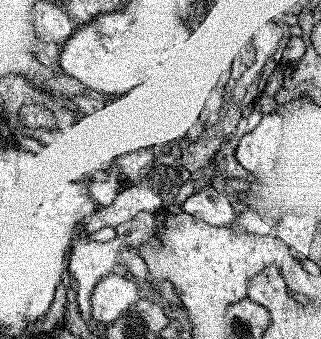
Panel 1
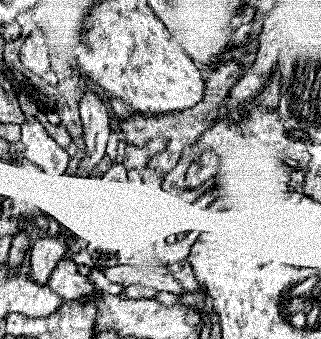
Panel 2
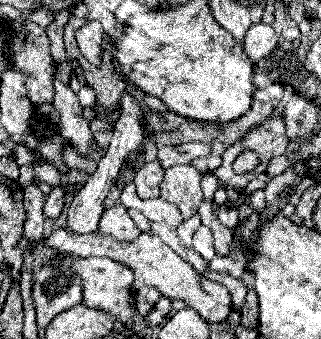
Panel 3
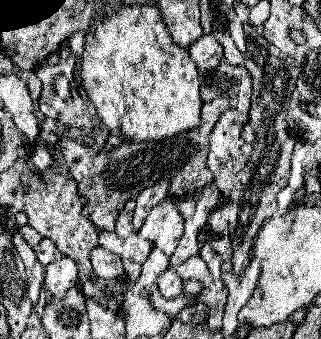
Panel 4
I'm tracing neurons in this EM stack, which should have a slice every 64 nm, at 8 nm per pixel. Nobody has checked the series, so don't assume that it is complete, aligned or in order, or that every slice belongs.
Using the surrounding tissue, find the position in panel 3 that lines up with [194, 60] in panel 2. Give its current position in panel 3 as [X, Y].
[254, 65]

